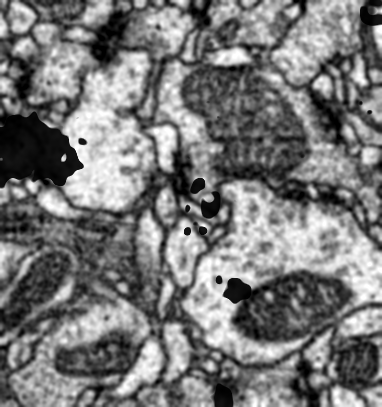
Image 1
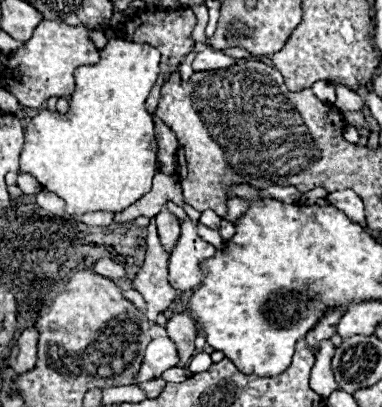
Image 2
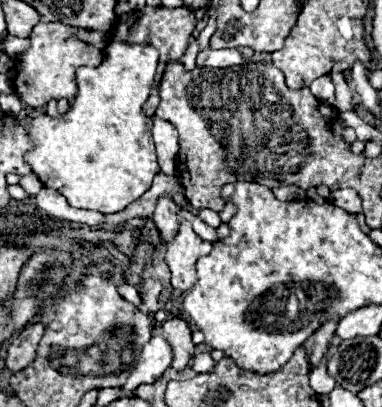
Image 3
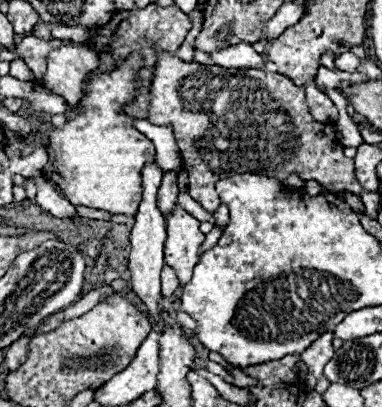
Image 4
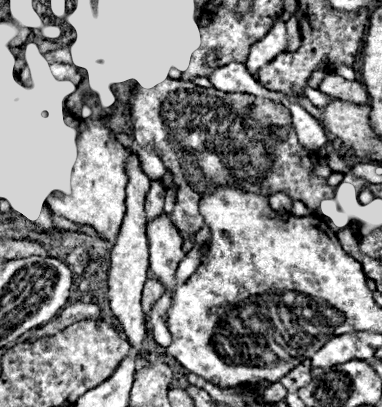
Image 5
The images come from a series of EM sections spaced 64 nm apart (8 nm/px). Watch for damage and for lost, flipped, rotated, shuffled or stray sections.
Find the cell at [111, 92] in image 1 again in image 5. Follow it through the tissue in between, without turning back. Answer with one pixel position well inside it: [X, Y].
[85, 180]

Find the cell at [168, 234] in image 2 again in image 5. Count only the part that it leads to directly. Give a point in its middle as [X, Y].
[155, 199]

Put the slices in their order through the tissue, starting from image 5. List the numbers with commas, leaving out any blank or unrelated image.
5, 4, 1, 3, 2

